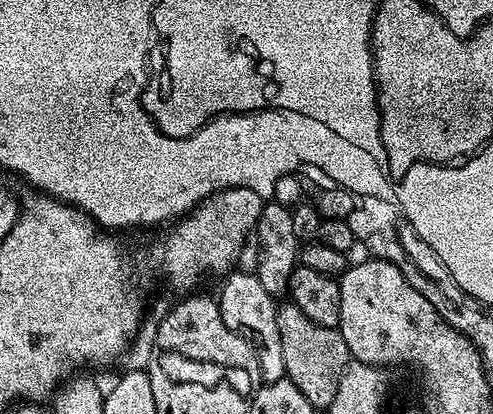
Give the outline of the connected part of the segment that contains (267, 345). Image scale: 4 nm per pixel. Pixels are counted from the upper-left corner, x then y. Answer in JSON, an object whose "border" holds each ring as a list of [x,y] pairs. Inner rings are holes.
{"border":[[[234,270],[221,281],[222,293],[217,293],[218,309],[224,318],[224,326],[240,338],[244,338],[252,346],[256,354],[256,362],[260,366],[260,374],[267,384],[283,379],[284,350],[280,347],[280,326],[278,325],[278,304],[275,297],[260,286],[257,275],[253,271],[238,272]]]}

